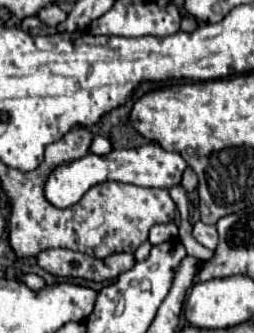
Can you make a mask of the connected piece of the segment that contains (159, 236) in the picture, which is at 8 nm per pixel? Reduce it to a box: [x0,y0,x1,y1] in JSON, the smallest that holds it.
[150,224,178,246]

